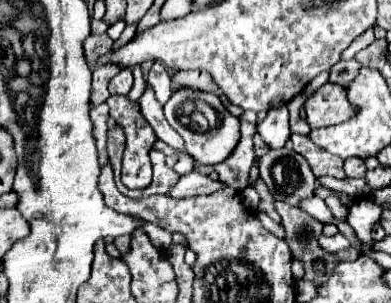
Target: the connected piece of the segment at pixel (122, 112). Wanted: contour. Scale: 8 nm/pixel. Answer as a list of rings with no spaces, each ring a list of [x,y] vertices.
[[[110,96],[108,98],[110,116],[122,126],[126,134],[126,148],[122,160],[122,184],[126,188],[146,188],[152,180],[152,166],[150,166],[150,150],[158,140],[154,130],[140,114],[138,102],[130,100],[128,96]]]

